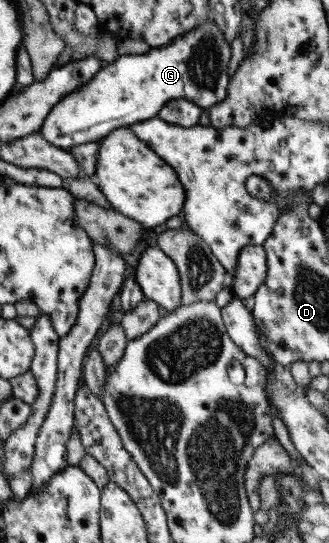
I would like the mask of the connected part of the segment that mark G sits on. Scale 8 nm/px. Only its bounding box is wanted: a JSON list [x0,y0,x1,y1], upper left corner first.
[38,18,230,151]

